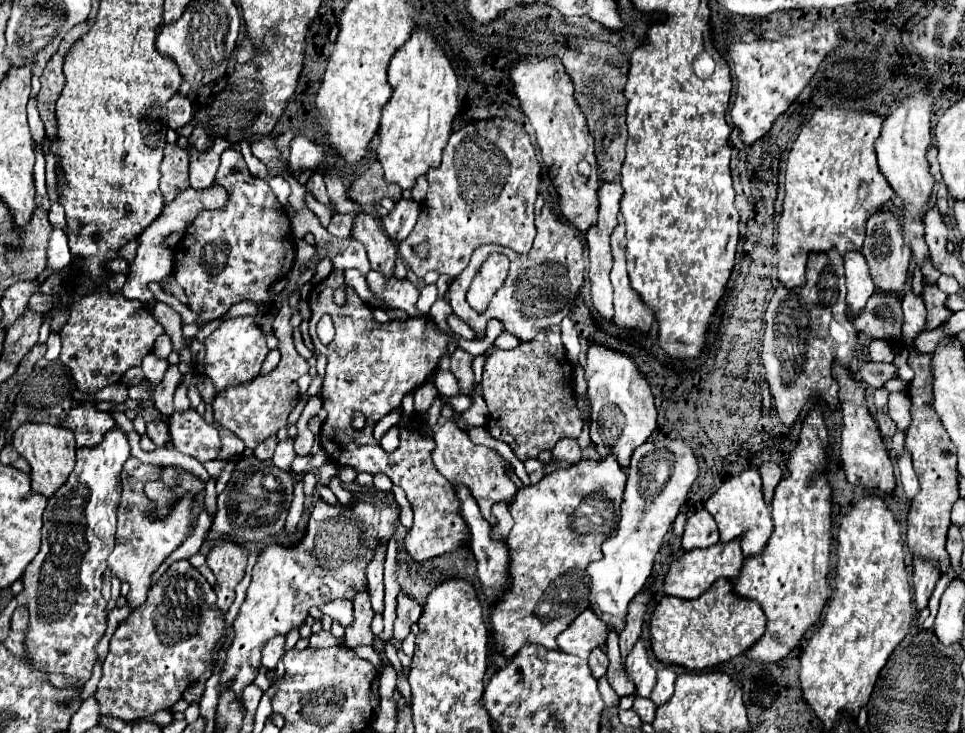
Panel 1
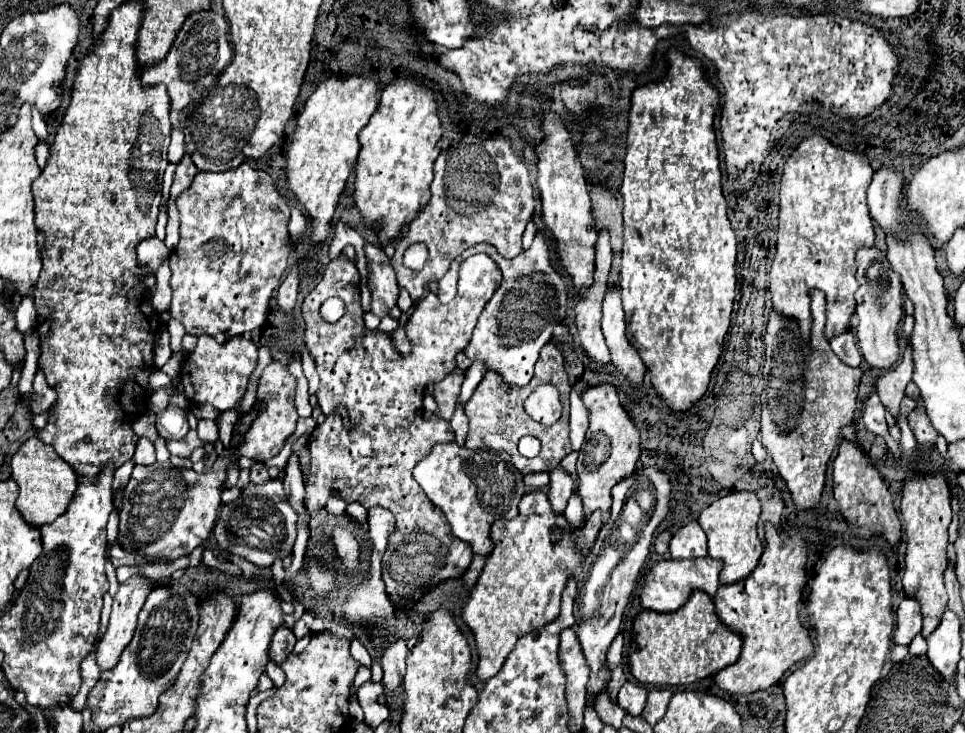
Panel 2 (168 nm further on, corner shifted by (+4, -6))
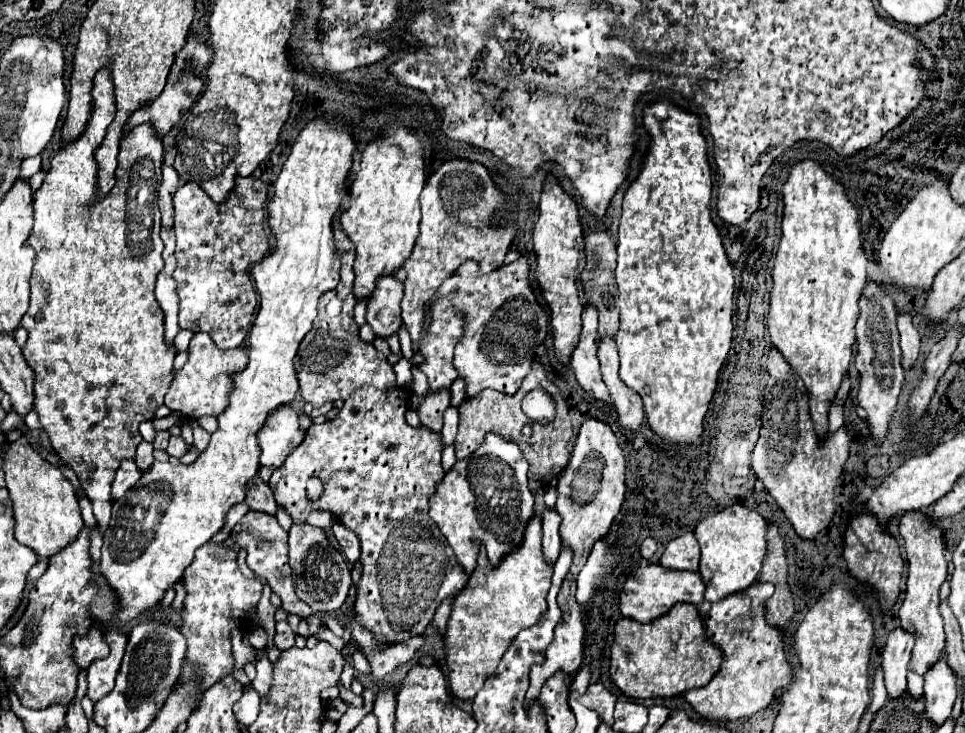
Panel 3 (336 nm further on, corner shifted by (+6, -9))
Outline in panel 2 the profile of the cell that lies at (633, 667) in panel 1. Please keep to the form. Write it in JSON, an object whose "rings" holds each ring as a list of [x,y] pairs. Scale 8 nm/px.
{"rings":[[[625,682],[617,698],[619,706],[631,716],[641,716],[645,708],[645,700],[647,700],[647,690],[635,682]]]}

